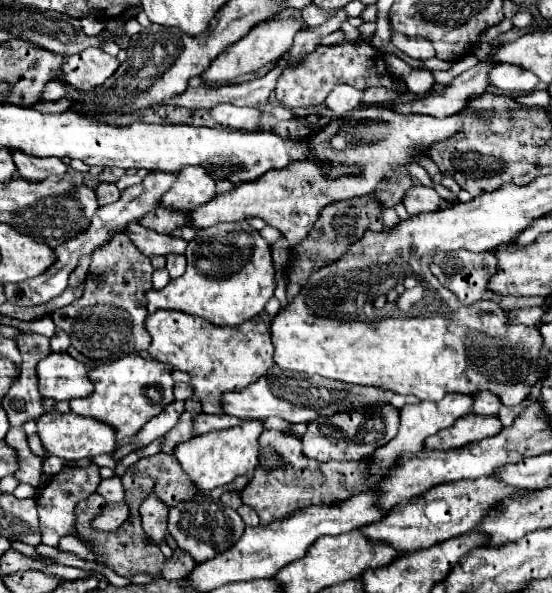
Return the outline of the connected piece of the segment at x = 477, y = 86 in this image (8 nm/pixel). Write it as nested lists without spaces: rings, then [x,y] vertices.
[[[483,60],[471,70],[455,76],[447,86],[433,88],[425,98],[395,100],[391,108],[399,114],[425,114],[437,120],[455,116],[467,108],[467,100],[481,96],[489,88],[489,72],[493,66],[491,60]]]

